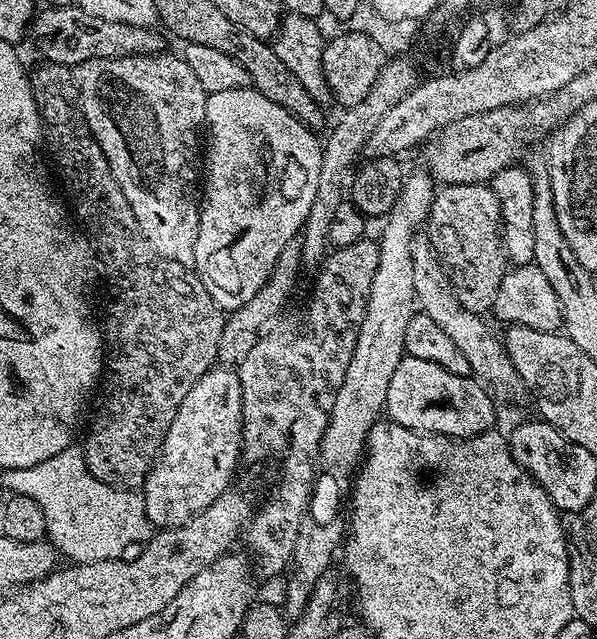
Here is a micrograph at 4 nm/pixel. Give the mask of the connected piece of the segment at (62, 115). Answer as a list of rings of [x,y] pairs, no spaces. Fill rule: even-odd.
[[[40,61],[36,68],[31,68],[30,82],[32,96],[40,111],[43,146],[46,151],[48,146],[56,162],[56,171],[72,198],[71,210],[79,226],[86,232],[98,256],[99,266],[101,263],[108,274],[108,308],[102,318],[106,352],[106,378],[102,383],[104,404],[88,431],[88,440],[82,443],[84,460],[88,462],[88,469],[95,479],[117,483],[124,489],[136,489],[143,484],[148,470],[156,462],[170,429],[170,421],[174,421],[178,413],[178,405],[182,405],[186,393],[190,393],[196,382],[212,370],[217,362],[220,342],[226,336],[226,315],[210,297],[210,293],[206,293],[203,278],[192,267],[184,267],[178,261],[170,261],[159,255],[142,233],[134,217],[134,209],[130,209],[130,201],[126,201],[126,193],[122,193],[110,169],[110,161],[106,153],[102,153],[102,145],[98,145],[92,136],[84,112],[80,109],[80,90],[73,68],[61,63]]]

